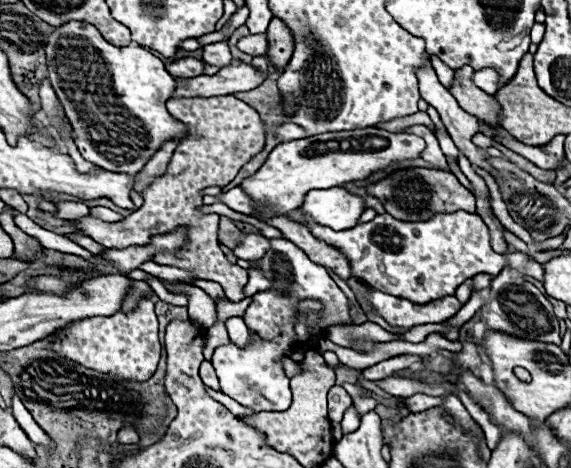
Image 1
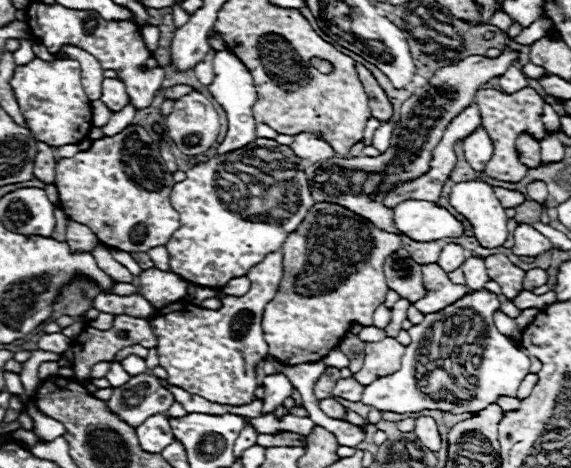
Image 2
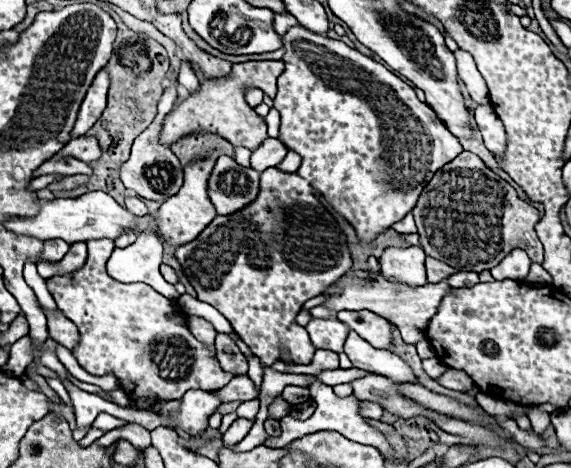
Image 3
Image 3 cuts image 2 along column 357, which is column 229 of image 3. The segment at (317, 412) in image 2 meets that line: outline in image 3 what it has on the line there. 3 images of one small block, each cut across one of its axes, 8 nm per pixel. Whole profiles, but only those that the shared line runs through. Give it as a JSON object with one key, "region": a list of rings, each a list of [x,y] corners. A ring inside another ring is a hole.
{"region":[[[238,418],[236,422],[232,422],[232,426],[230,426],[230,428],[222,434],[222,438],[220,438],[222,446],[234,446],[234,444],[238,444],[238,442],[248,434],[248,430],[252,428],[252,424],[254,424],[254,422],[246,420],[246,418]]]}

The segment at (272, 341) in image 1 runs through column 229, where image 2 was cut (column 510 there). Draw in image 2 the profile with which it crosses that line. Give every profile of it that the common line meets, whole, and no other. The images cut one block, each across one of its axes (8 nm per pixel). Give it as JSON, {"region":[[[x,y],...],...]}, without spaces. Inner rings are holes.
{"region":[[[488,290],[466,294],[458,302],[446,306],[440,312],[432,312],[424,322],[414,324],[408,332],[412,342],[406,346],[402,366],[394,374],[374,380],[362,392],[362,404],[386,412],[480,412],[498,396],[516,396],[522,378],[528,374],[530,360],[524,352],[516,350],[504,334],[494,326],[494,312],[500,308],[498,296]],[[430,370],[444,370],[448,374],[444,384],[416,384],[418,374]]]}

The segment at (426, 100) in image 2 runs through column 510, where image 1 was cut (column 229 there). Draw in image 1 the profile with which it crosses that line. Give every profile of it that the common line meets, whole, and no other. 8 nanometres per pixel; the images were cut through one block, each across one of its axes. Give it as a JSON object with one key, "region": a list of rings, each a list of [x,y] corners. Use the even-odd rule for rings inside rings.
{"region":[[[226,40],[208,44],[208,46],[202,46],[202,62],[204,64],[216,64],[216,66],[218,64],[230,64],[232,62],[232,56],[230,56],[230,50],[228,50]]]}

